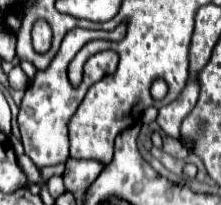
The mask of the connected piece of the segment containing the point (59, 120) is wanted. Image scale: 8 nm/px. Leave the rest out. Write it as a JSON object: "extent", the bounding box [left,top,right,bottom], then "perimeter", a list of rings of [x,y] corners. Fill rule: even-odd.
{"extent":[19,23,127,167],"perimeter":[[[121,23],[113,31],[89,31],[89,29],[73,29],[65,35],[59,53],[51,61],[51,65],[45,71],[39,71],[35,79],[31,81],[29,89],[25,91],[23,103],[19,107],[19,131],[21,131],[21,141],[25,147],[25,153],[31,157],[31,161],[37,167],[47,167],[47,165],[57,165],[65,163],[69,159],[69,141],[67,141],[67,123],[71,115],[77,111],[79,103],[83,101],[87,89],[103,79],[105,75],[113,73],[117,69],[119,55],[115,51],[101,51],[93,57],[87,59],[85,63],[85,73],[83,73],[83,83],[79,87],[71,87],[67,79],[67,65],[75,57],[75,53],[89,41],[93,39],[109,39],[109,41],[121,41],[127,33],[127,25]]]}

